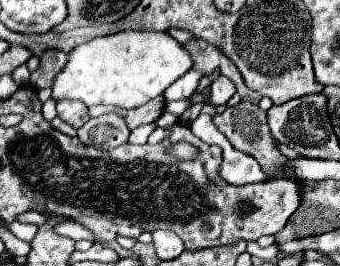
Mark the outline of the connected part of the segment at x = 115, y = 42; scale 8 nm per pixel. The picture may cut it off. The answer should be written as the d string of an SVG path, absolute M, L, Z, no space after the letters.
M117 32L79 44L53 80L53 100L81 100L87 106L113 104L137 108L157 98L191 68L187 50L167 32Z

